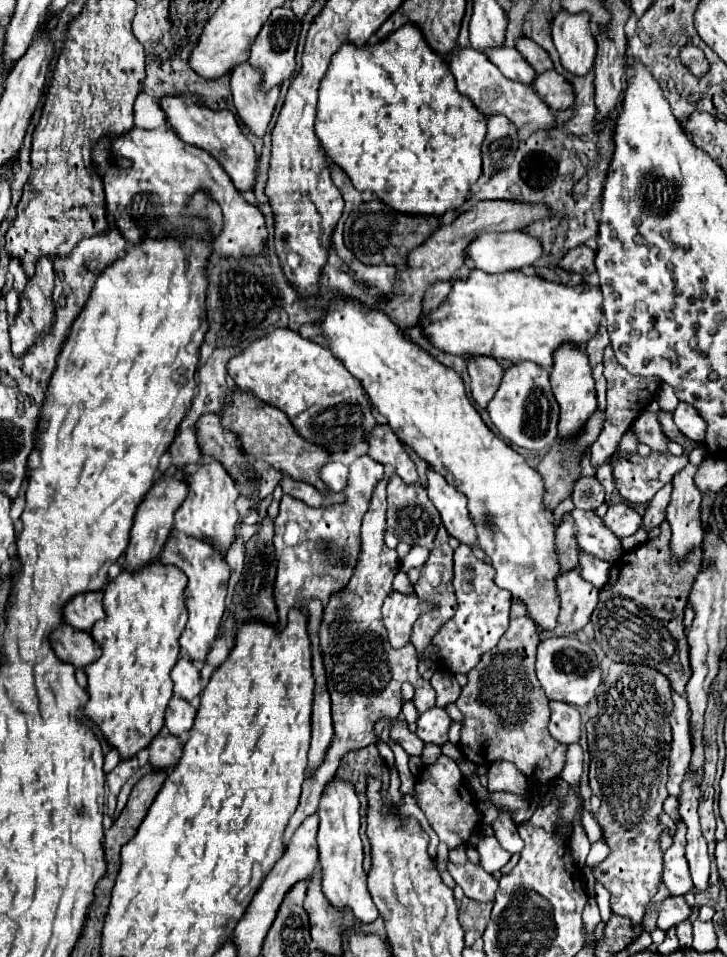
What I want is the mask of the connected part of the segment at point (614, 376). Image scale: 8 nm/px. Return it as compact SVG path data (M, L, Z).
M612 347L604 349L604 377L608 381L608 409L606 409L606 421L604 421L604 429L598 435L598 439L592 443L592 465L598 467L600 463L604 463L606 457L610 457L616 451L616 445L620 441L620 437L624 435L624 431L632 425L632 421L640 415L642 409L646 409L660 391L662 379L658 377L638 377L628 373L614 357Z

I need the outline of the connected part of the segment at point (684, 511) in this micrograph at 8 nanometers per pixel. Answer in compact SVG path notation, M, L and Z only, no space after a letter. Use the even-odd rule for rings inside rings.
M688 463L674 477L674 491L668 505L668 523L672 527L670 553L676 561L684 561L684 557L700 547L700 499L702 493L694 485L696 465Z

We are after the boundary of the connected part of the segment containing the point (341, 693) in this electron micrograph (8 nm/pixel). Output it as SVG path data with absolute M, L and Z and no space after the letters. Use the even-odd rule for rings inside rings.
M386 467L384 481L376 487L376 493L372 495L370 507L362 521L362 547L358 555L358 563L354 567L354 575L348 581L348 585L336 593L332 593L324 615L320 623L320 651L326 667L328 677L328 691L332 697L332 721L334 721L334 739L328 749L328 757L324 759L324 765L316 771L316 777L312 781L304 781L300 805L290 817L290 823L284 831L284 845L292 839L298 825L312 815L318 809L318 801L324 793L324 785L334 777L340 757L348 751L356 751L362 747L368 747L370 743L376 743L380 737L374 733L374 723L380 717L396 719L400 713L400 687L404 681L414 685L414 705L420 713L434 707L436 693L430 687L430 681L424 681L418 671L418 653L412 643L394 649L388 643L388 631L382 621L382 603L388 595L392 595L392 579L400 571L400 559L396 549L390 549L384 543L384 525L386 525L386 483L388 477L392 477L394 471Z

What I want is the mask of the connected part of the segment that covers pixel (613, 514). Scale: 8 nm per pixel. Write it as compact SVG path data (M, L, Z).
M626 501L610 505L608 513L604 515L604 523L618 535L618 537L628 537L636 533L642 525L642 515L630 507Z

